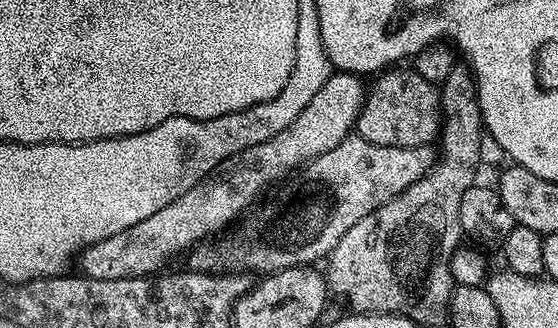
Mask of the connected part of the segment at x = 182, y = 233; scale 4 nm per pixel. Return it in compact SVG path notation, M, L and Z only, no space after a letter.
M336 71L282 133L274 133L266 141L250 145L250 149L242 149L223 160L203 181L196 183L194 189L183 191L182 197L172 199L170 205L158 209L154 217L147 216L146 221L131 224L130 229L122 229L122 233L115 233L114 237L92 242L78 256L79 270L90 279L139 279L163 272L167 268L164 266L179 251L187 252L197 243L231 228L265 192L314 157L330 153L334 145L353 134L365 98L366 83L361 76Z

